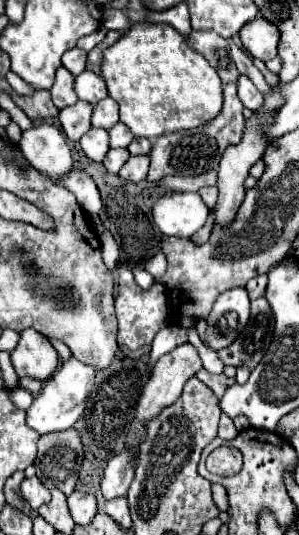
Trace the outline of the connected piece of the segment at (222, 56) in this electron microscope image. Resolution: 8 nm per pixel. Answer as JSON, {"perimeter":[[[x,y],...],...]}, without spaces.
{"perimeter":[[[193,31],[187,39],[189,47],[195,49],[197,53],[201,53],[219,73],[223,85],[237,81],[239,79],[239,71],[235,67],[235,63],[231,61],[231,49],[229,49],[229,41],[219,37],[217,33],[199,33]]]}

